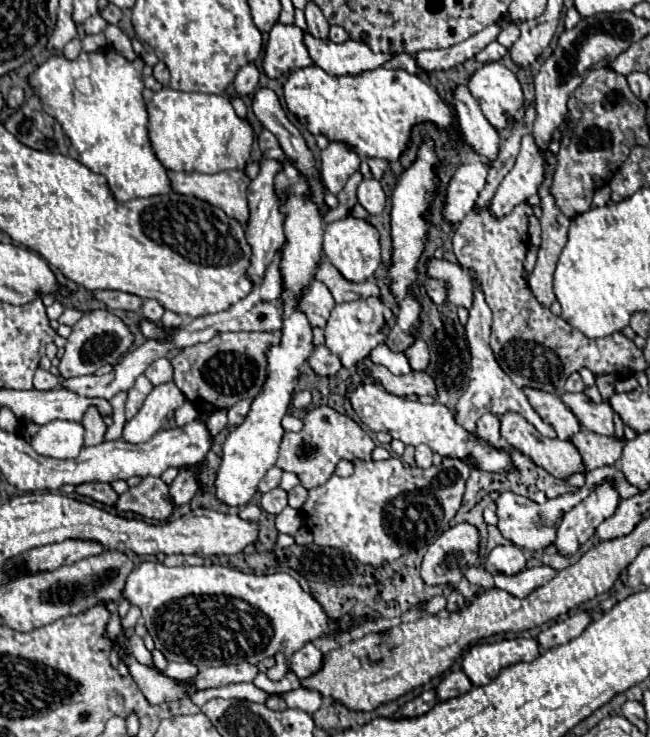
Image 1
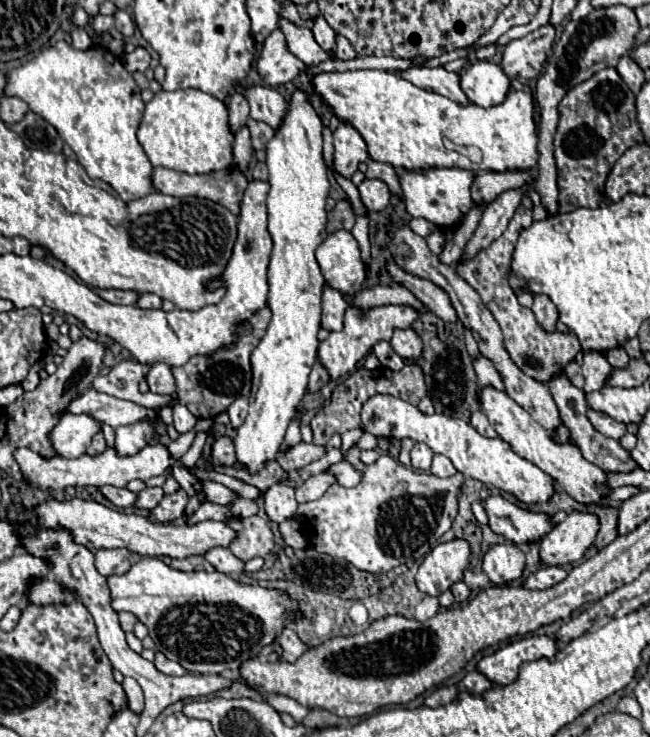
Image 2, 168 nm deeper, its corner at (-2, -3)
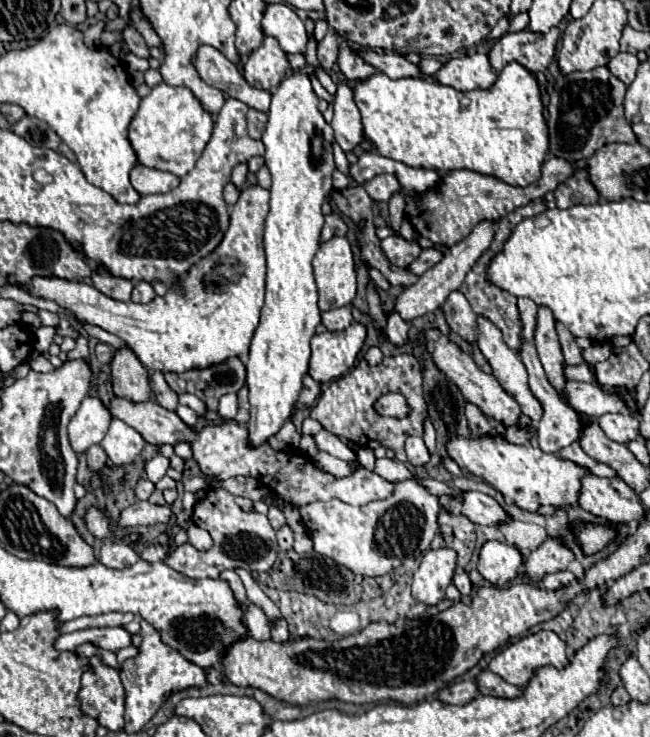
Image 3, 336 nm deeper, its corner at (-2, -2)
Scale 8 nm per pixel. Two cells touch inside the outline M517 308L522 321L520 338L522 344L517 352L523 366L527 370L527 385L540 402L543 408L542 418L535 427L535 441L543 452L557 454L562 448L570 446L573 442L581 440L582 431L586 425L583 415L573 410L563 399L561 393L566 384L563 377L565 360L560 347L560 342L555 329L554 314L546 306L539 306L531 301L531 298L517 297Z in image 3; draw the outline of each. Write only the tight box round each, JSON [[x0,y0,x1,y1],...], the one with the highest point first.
[[517,297,586,454],[535,306,566,394]]

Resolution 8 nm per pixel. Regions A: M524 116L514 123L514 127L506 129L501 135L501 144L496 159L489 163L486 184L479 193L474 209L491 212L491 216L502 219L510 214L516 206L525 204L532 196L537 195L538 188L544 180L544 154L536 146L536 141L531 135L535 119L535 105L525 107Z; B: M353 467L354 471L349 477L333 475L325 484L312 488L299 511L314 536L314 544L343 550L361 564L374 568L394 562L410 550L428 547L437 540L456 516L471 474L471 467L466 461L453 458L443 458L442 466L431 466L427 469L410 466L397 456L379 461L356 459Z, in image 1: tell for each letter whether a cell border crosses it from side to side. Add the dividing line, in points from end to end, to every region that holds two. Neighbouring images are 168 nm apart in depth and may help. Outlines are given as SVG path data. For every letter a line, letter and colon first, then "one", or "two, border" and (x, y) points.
A: two, border (530, 133), (526, 133), (521, 138), (513, 166), (497, 185), (487, 208)
B: one

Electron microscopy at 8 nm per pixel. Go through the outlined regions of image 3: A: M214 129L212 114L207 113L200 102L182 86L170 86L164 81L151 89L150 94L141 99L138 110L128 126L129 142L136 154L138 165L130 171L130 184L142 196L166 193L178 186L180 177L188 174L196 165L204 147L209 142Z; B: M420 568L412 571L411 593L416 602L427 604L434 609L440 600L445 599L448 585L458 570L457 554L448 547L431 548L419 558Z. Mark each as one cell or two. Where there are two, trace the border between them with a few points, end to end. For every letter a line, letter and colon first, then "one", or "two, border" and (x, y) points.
A: two, border (138, 165), (141, 164), (169, 171), (179, 177)
B: one

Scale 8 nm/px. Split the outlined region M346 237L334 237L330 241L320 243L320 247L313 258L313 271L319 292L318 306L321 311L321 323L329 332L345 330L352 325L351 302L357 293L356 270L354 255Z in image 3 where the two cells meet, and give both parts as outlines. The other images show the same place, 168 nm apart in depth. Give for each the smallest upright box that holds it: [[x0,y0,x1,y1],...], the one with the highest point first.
[[313,237,357,313],[321,305,355,332]]

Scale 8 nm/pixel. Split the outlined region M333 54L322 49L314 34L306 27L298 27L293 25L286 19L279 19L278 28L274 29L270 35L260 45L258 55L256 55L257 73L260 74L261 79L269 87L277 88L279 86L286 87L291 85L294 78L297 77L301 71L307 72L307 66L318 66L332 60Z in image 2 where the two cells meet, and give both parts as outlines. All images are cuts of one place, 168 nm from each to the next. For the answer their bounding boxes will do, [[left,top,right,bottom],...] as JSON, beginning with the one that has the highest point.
[[278,18,333,66],[255,27,307,88]]

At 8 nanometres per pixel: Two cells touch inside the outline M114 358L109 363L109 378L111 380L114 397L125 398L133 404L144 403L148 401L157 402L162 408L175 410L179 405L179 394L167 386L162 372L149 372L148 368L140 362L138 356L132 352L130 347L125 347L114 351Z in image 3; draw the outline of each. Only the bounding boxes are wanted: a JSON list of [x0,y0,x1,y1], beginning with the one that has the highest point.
[[108,347,153,404],[150,371,179,410]]

